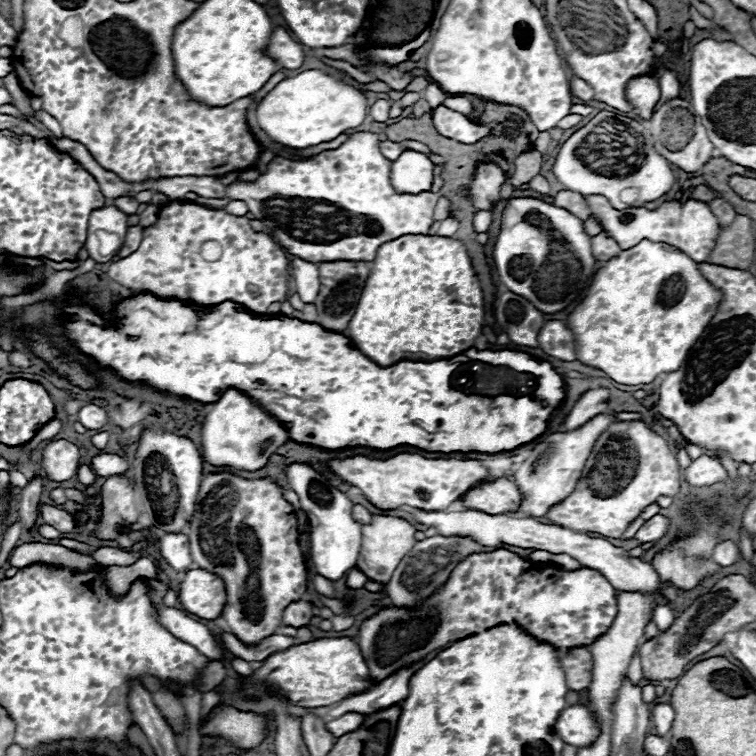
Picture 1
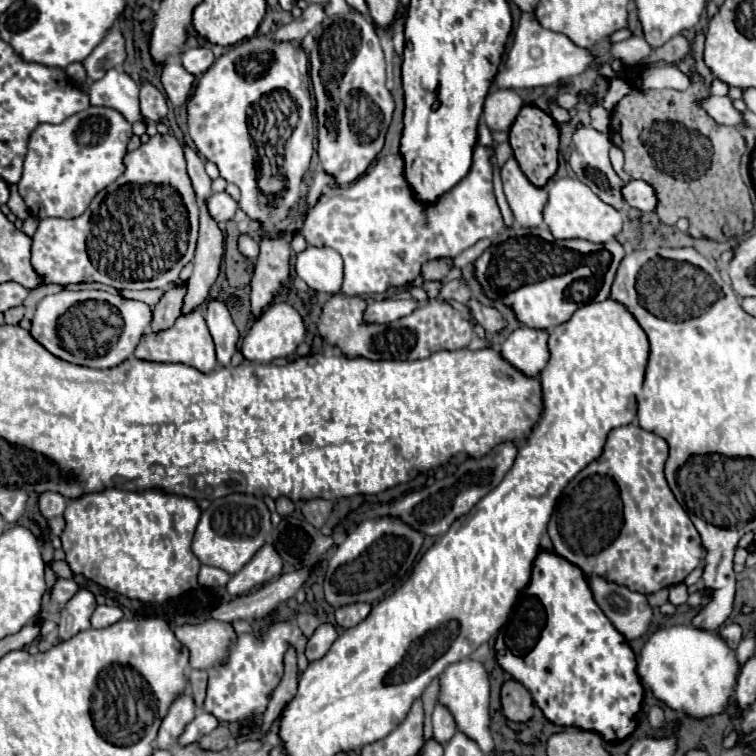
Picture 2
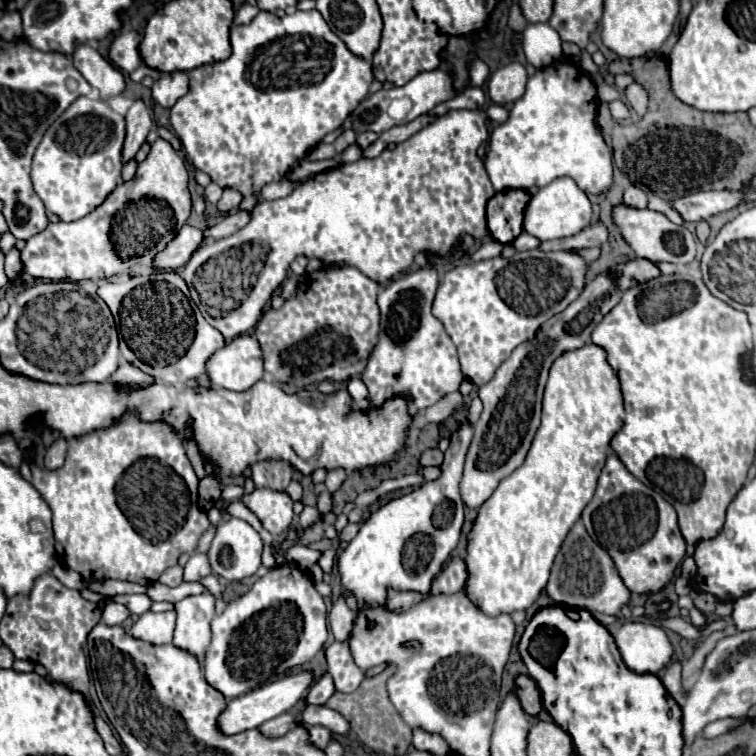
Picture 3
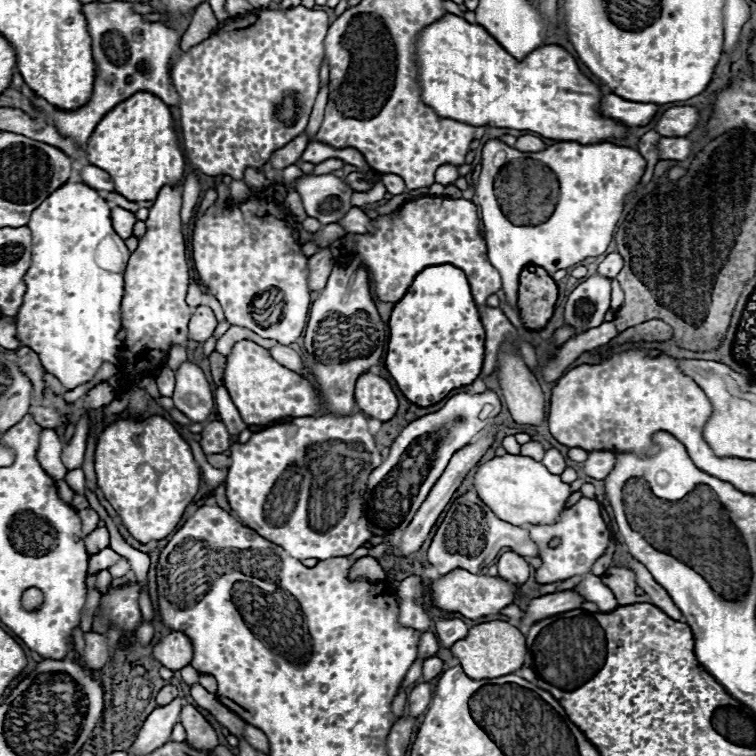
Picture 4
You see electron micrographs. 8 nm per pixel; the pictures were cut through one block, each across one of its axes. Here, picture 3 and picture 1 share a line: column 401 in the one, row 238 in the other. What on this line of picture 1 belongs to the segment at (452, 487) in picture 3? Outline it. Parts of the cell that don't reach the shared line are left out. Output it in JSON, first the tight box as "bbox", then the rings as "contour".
{"bbox":[494,198,596,314],"contour":[[[510,198],[510,200],[508,200],[508,204],[506,204],[506,208],[504,208],[504,212],[502,212],[500,236],[498,236],[496,246],[494,246],[494,264],[496,264],[496,272],[498,272],[500,282],[502,282],[510,292],[514,292],[514,294],[518,294],[518,296],[524,296],[524,298],[530,300],[540,312],[546,312],[546,314],[556,314],[556,312],[564,310],[566,306],[580,302],[580,300],[586,296],[586,290],[590,288],[590,278],[594,276],[594,270],[596,270],[596,258],[594,258],[592,252],[590,252],[590,236],[584,232],[582,220],[576,218],[574,214],[570,214],[570,212],[564,210],[564,208],[546,204],[546,202],[536,200],[536,198]]]}

